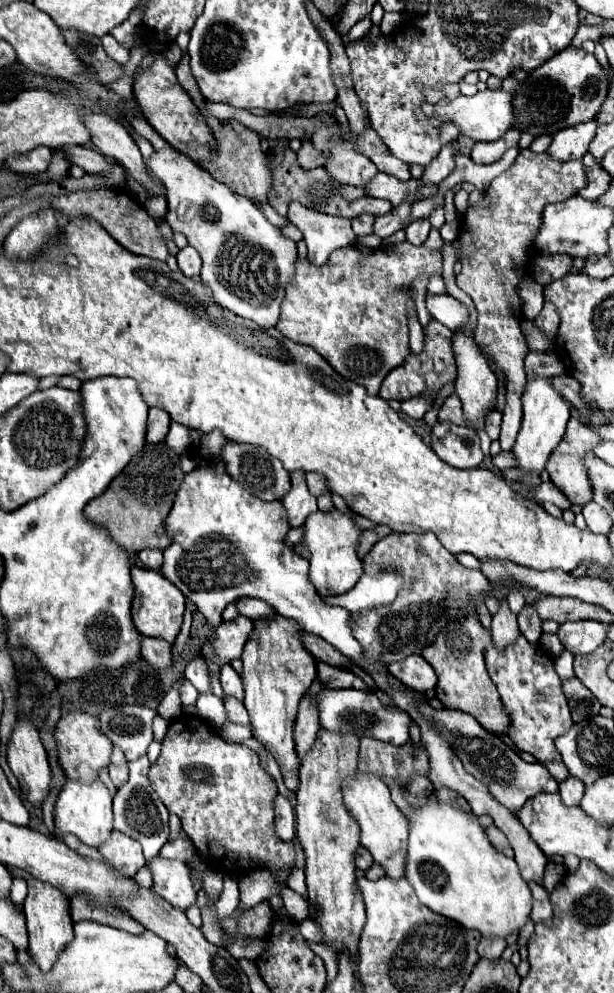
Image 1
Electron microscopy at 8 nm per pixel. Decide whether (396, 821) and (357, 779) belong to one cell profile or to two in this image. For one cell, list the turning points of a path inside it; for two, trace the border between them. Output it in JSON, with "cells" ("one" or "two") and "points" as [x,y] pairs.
{"cells":"one","points":[[375,799]]}

